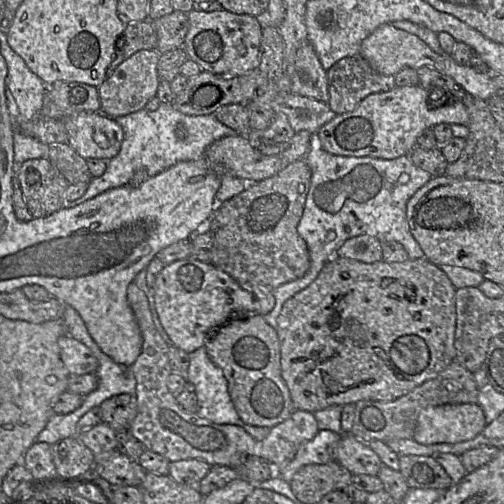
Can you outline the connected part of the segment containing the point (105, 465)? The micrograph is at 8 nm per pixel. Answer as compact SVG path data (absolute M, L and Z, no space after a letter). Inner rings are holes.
M118 450L94 454L94 468L101 478L120 486L138 487L147 474L137 461Z

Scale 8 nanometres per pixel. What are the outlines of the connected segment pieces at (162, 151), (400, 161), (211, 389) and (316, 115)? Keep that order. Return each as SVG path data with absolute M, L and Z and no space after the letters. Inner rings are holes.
M162 103L155 111L150 111L144 107L128 115L116 117L114 120L124 130L124 139L120 151L116 156L108 160L108 166L103 175L91 179L85 194L76 200L66 201L64 207L75 207L111 188L127 185L139 169L146 169L149 177L152 177L178 162L206 159L205 151L212 143L227 136L238 135L236 131L221 123L213 113L200 116L186 115L178 111L172 103ZM179 126L183 126L186 130L187 136L185 139L179 139L176 135Z
M317 143L312 144L304 161L312 175L297 232L308 247L310 267L302 278L283 284L273 291L274 308L263 317L275 329L283 304L308 287L327 261L338 256L336 251L349 238L368 234L379 240L397 241L404 246L410 259L425 257L410 231L406 205L415 192L432 179L431 174L415 166L408 156L395 159L340 156L325 151Z
M204 347L189 354L189 367L185 373L187 382L191 383L198 399L198 411L196 415L210 420L215 424L229 424L242 427L255 440L263 440L270 431L270 428L257 427L243 423L239 418L228 393L227 380L220 368L213 364Z
M270 82L269 89L252 101L274 113L283 113L295 132L306 130L316 135L323 125L336 116L327 103L292 92L280 92L274 82Z

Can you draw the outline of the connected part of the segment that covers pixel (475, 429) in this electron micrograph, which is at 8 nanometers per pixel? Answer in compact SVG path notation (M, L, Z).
M478 403L429 406L418 416L413 439L424 445L454 444L475 438L486 425Z

